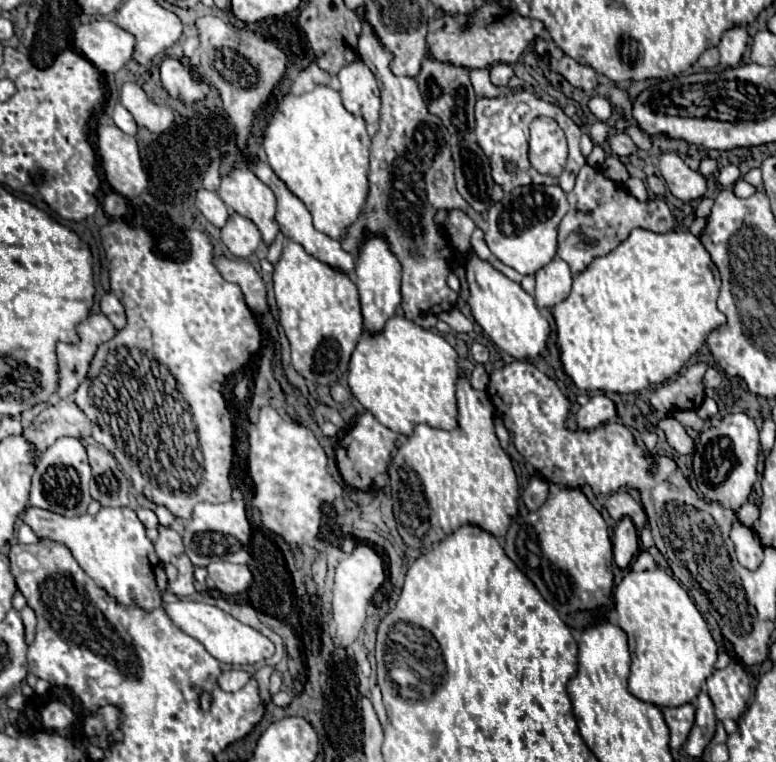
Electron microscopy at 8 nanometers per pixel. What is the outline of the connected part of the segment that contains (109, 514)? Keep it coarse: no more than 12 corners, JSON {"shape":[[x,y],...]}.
{"shape":[[129,507],[23,523],[63,543],[121,605],[153,609],[167,577]]}

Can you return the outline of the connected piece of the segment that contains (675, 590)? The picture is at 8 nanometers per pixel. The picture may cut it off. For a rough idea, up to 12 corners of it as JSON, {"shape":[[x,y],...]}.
{"shape":[[665,569],[629,571],[608,621],[629,637],[629,691],[695,701],[717,645]]}

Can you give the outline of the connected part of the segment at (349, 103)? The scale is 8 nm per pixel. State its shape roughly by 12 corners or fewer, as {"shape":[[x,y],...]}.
{"shape":[[357,57],[337,77],[343,107],[377,123],[375,75]]}

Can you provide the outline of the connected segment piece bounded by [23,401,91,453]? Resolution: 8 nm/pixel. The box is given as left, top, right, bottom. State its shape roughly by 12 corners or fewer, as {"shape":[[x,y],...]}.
{"shape":[[75,403],[41,411],[23,433],[43,453],[63,435],[91,435]]}

